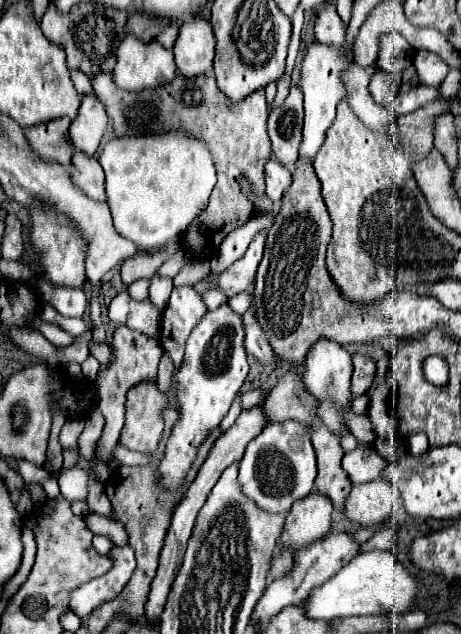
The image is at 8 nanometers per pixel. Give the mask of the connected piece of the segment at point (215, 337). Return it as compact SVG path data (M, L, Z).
M223 303L215 311L207 311L203 321L191 331L185 357L179 371L175 369L173 379L179 383L175 389L175 401L179 405L179 419L171 429L165 455L157 465L157 483L163 491L181 489L187 471L191 469L199 443L203 443L209 433L221 423L225 413L229 411L235 395L239 393L247 373L247 355L243 347L243 323L237 313L231 311L227 303Z

